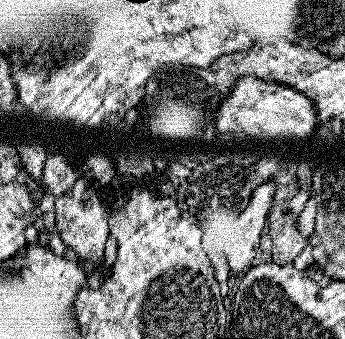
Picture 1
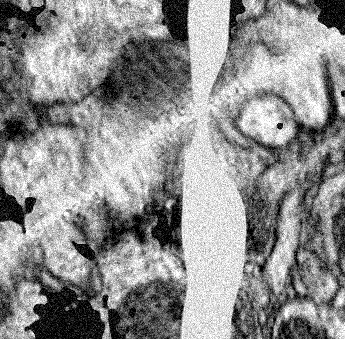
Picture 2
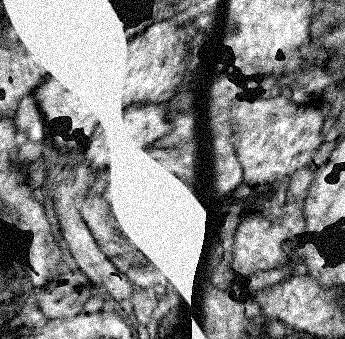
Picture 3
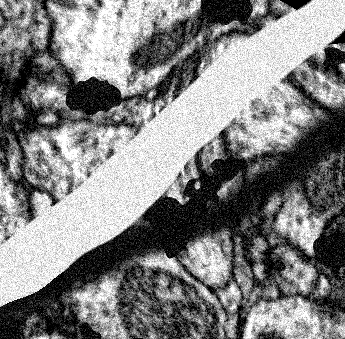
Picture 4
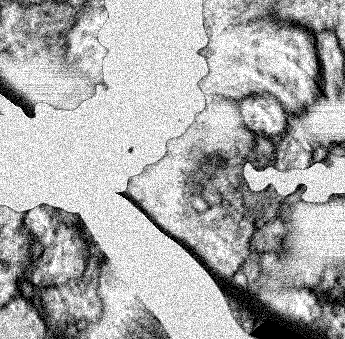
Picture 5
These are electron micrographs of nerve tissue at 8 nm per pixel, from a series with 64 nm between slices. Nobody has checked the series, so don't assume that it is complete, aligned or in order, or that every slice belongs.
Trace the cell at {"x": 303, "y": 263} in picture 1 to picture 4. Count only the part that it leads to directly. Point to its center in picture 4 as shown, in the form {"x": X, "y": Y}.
{"x": 322, "y": 292}

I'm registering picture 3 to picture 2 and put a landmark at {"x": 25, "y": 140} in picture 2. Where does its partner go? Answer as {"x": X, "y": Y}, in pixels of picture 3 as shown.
{"x": 302, "y": 113}

